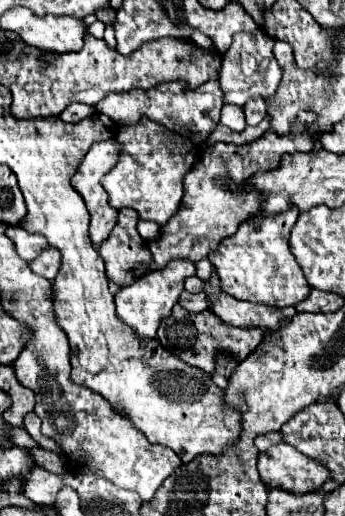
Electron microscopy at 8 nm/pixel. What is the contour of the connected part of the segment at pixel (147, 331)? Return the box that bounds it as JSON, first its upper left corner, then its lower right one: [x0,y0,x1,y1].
[114,260,196,338]

